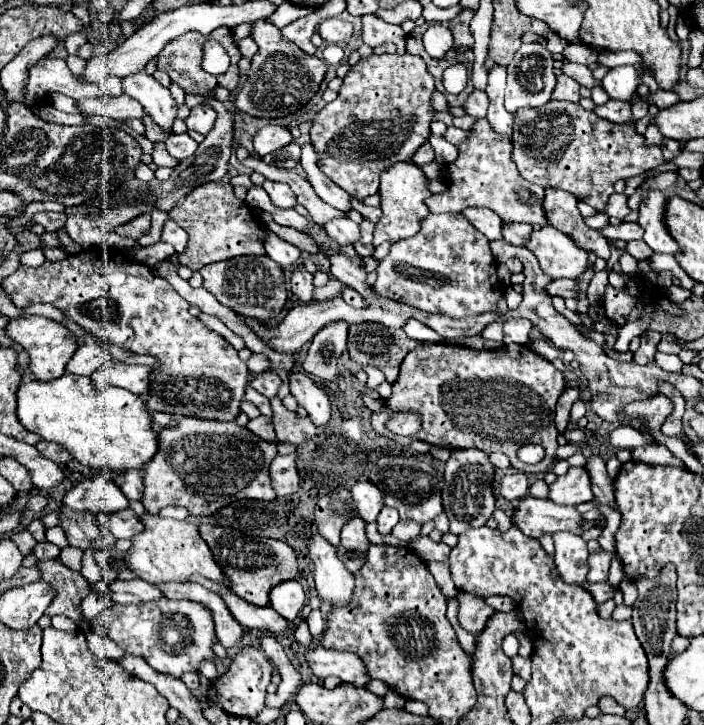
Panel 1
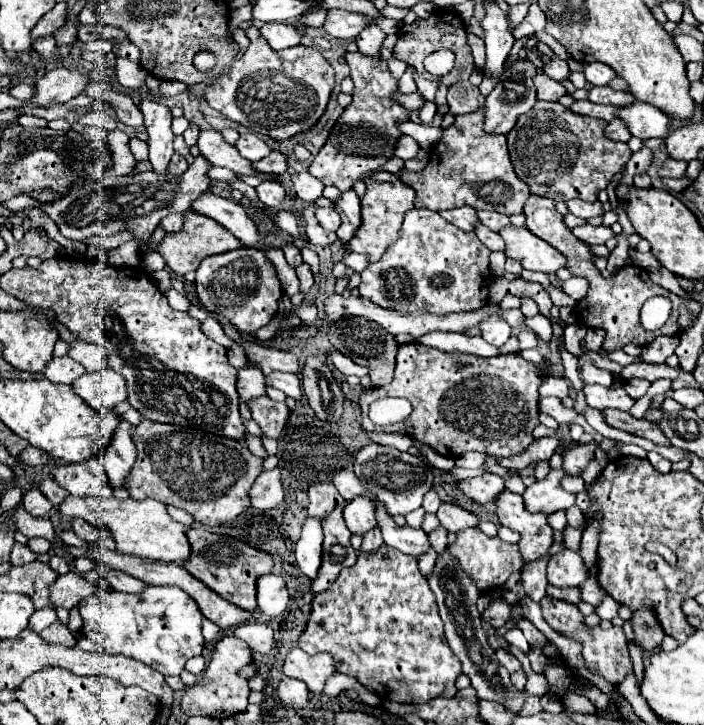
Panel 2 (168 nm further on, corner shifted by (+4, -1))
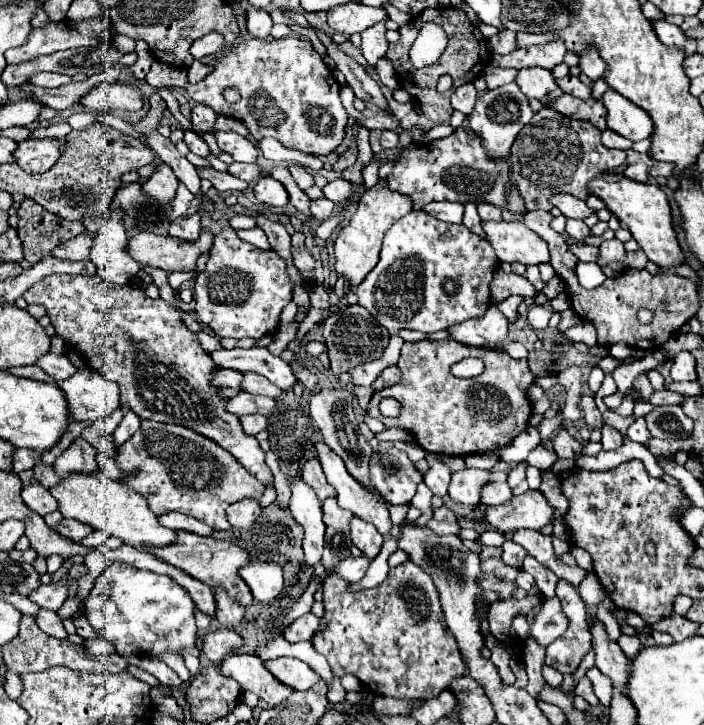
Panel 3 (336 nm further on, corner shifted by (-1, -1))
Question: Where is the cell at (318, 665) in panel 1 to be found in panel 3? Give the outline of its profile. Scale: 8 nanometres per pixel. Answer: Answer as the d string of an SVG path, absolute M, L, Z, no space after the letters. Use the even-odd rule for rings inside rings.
M274 658L266 662L266 668L286 686L292 686L294 690L310 690L310 686L318 684L322 678L302 660L298 658Z

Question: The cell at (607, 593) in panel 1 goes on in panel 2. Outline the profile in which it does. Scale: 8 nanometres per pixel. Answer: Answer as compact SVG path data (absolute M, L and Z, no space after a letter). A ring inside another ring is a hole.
M549 586L547 588L547 596L549 598L555 598L555 600L565 600L565 602L571 602L571 604L579 604L579 590L577 588L555 588L555 586Z

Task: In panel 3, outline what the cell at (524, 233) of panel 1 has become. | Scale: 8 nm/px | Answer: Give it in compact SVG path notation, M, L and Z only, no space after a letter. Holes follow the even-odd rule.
M478 204L478 214L482 220L494 220L494 222L502 220L502 212L492 204Z

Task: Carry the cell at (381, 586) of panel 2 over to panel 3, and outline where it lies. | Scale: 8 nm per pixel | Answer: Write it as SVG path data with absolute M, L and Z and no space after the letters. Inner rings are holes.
M408 560L396 568L390 568L390 574L382 582L382 586L358 592L350 592L348 588L350 582L342 582L342 578L334 578L334 574L326 578L322 598L322 620L326 622L326 628L316 632L312 638L314 650L326 656L332 672L338 678L346 674L356 676L362 682L364 690L372 696L392 696L400 700L432 700L438 698L438 694L446 690L452 680L466 674L466 664L462 660L462 654L458 652L458 644L444 626L434 582L420 566Z

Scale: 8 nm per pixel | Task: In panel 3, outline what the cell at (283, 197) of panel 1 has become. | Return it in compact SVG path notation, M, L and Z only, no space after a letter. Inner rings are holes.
M270 176L260 178L260 180L256 182L256 186L254 186L254 196L256 196L262 204L270 204L270 206L276 206L276 208L282 208L282 206L288 204L286 188L284 188L278 180L274 180L274 178L270 178Z

